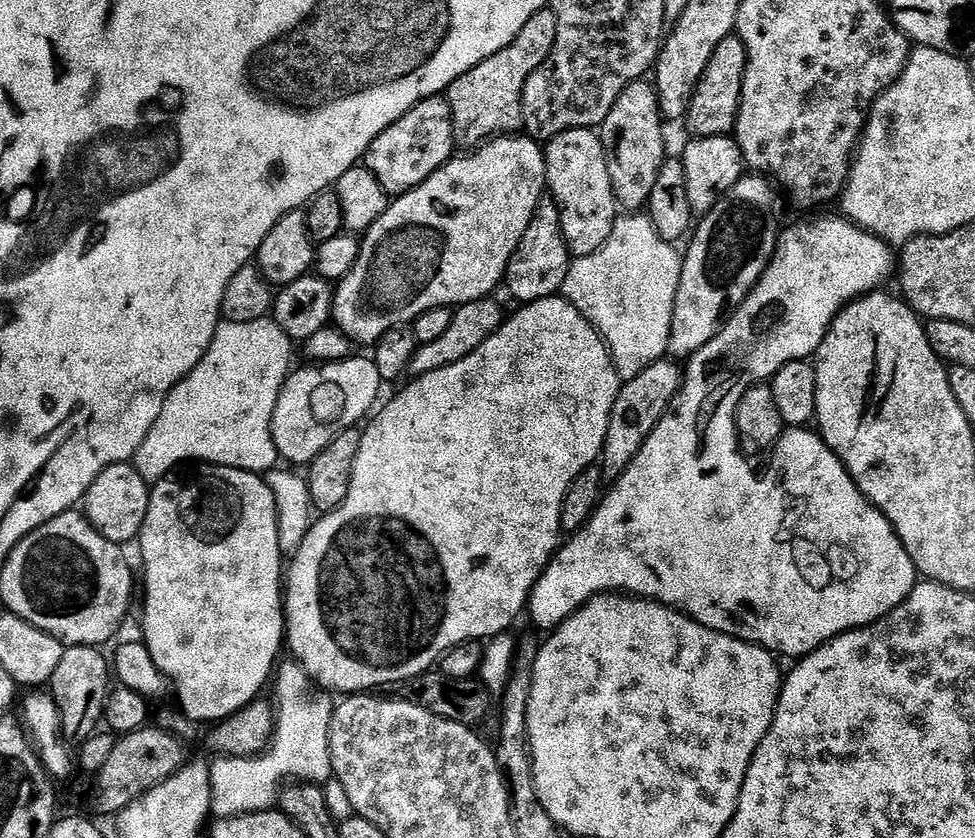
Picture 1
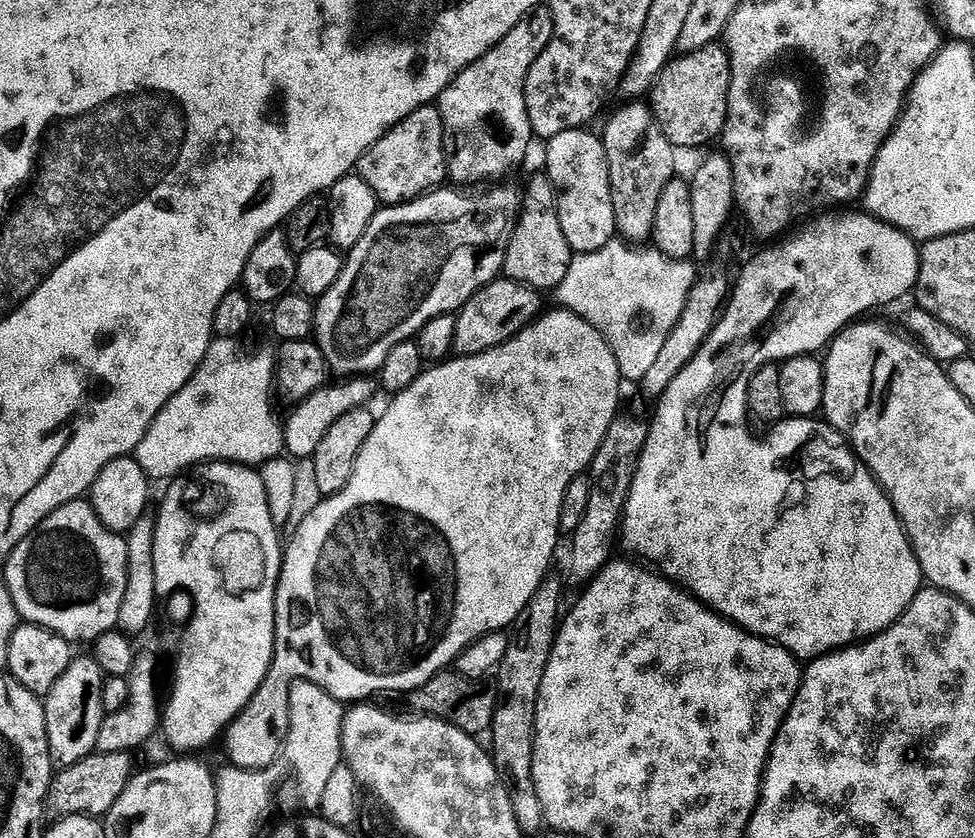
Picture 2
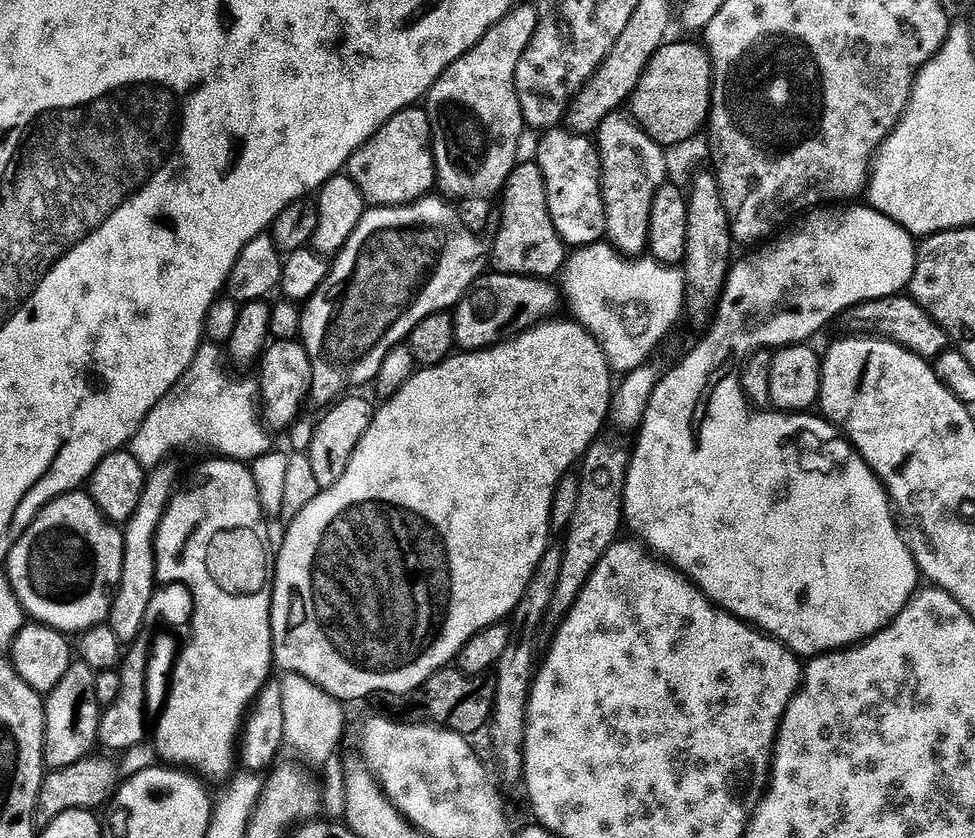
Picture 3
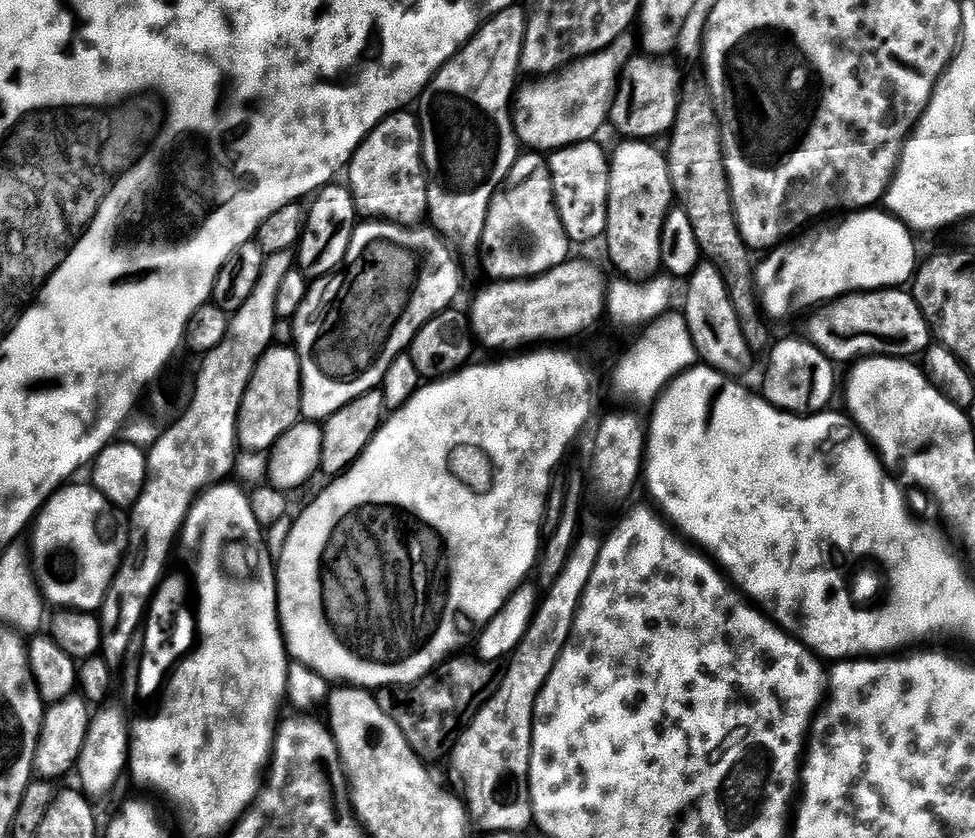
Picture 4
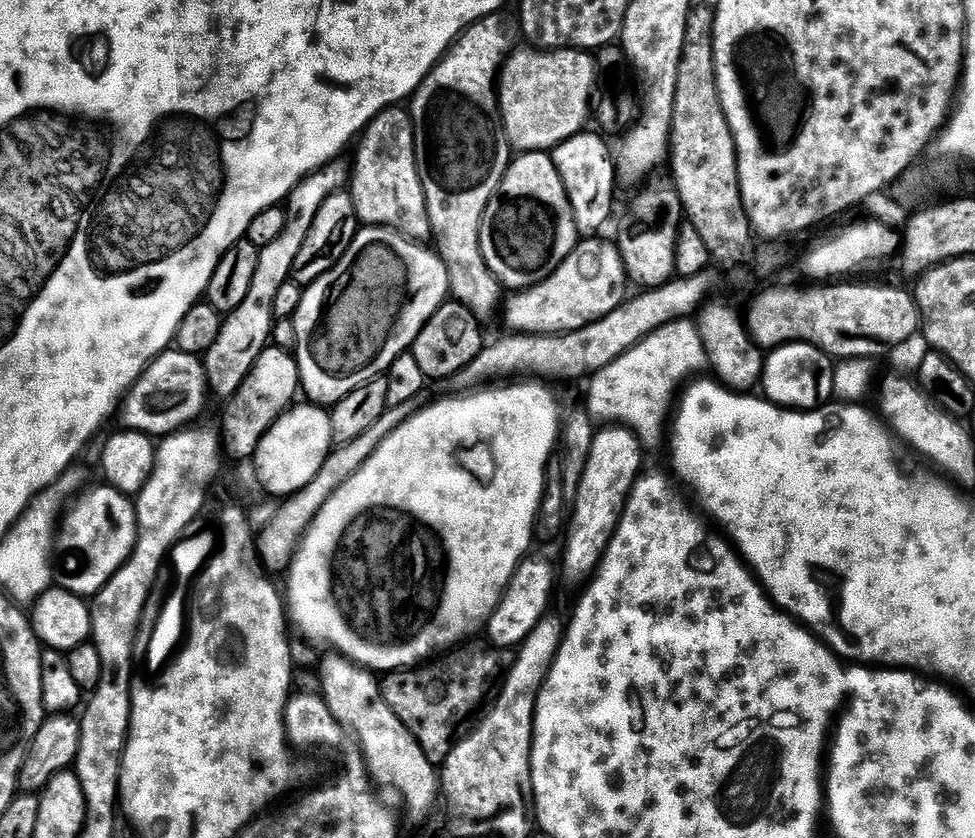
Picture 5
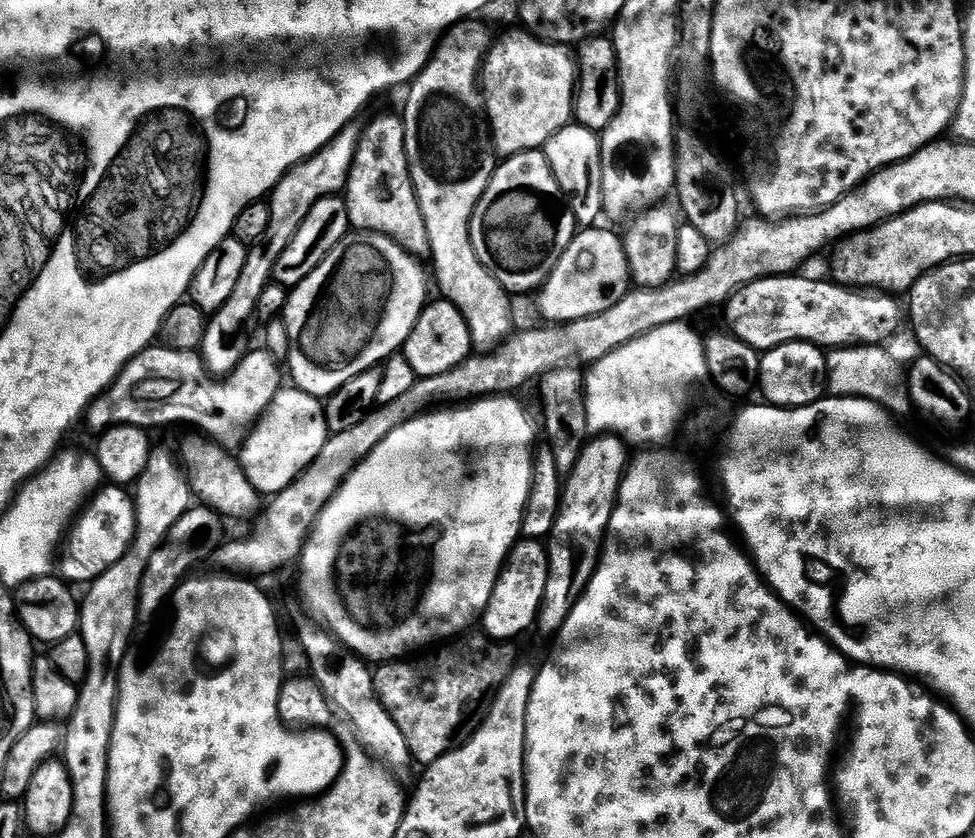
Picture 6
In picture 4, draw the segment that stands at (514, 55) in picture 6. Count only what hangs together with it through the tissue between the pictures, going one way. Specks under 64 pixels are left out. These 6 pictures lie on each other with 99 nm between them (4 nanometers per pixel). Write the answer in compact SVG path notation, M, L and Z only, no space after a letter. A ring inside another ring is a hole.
M631 31L624 32L610 47L577 60L559 74L540 83L528 82L532 84L525 88L523 85L515 93L512 121L516 127L516 139L525 149L551 154L557 148L587 144L599 137L596 135L603 130L604 124L606 128L609 123L620 76L638 52L637 37L635 40L632 35Z

